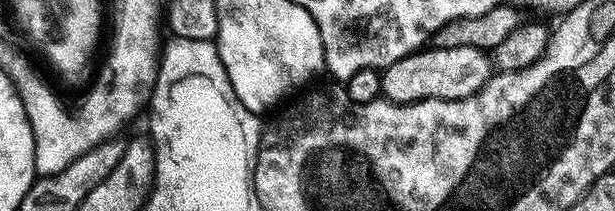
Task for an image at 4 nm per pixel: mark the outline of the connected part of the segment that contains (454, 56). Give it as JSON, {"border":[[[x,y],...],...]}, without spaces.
{"border":[[[421,48],[384,67],[381,93],[390,102],[421,102],[424,98],[466,98],[480,89],[491,77],[490,61],[475,48]]]}

